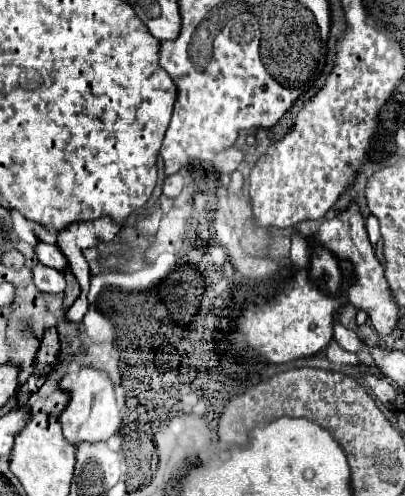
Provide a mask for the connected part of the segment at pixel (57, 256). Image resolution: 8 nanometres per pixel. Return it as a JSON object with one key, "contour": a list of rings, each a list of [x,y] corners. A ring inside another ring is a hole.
{"contour":[[[39,243],[37,249],[37,259],[47,265],[47,267],[53,267],[53,269],[59,269],[61,273],[65,273],[69,269],[69,261],[65,259],[65,255],[55,247],[55,245],[47,245],[47,243]]]}

